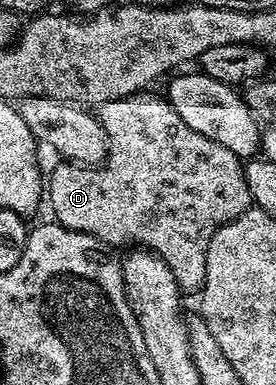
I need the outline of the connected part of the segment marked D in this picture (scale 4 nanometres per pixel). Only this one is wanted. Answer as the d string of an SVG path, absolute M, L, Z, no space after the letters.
M150 93L120 97L116 101L108 101L97 108L98 120L100 125L104 125L104 133L108 137L108 145L110 146L106 150L106 161L96 167L88 167L69 161L59 162L59 167L51 175L49 172L48 175L48 207L50 203L51 209L54 210L53 218L60 225L73 231L88 233L92 237L104 241L111 248L126 246L129 248L133 245L135 248L154 252L172 268L175 277L178 278L179 288L183 292L194 291L194 293L198 293L201 292L206 280L206 254L216 229L220 229L228 221L240 217L252 206L252 200L248 193L246 169L243 160L239 159L236 153L232 153L232 149L224 149L224 145L216 145L216 141L208 141L208 137L196 133L196 129L188 129L188 125L184 125L184 120L180 117L180 113L176 113L176 109L172 109L169 99L161 94L158 94L159 96L146 94Z

